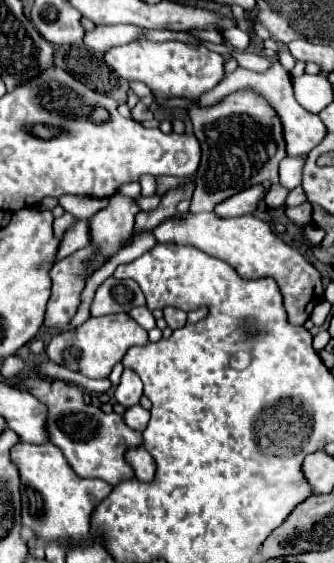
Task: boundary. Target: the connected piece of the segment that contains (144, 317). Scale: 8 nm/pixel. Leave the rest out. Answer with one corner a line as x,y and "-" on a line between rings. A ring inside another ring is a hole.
134,307
134,311
130,311
130,317
134,321
138,321
146,331
150,331
152,327
156,327
156,321
154,321
154,315
148,307

